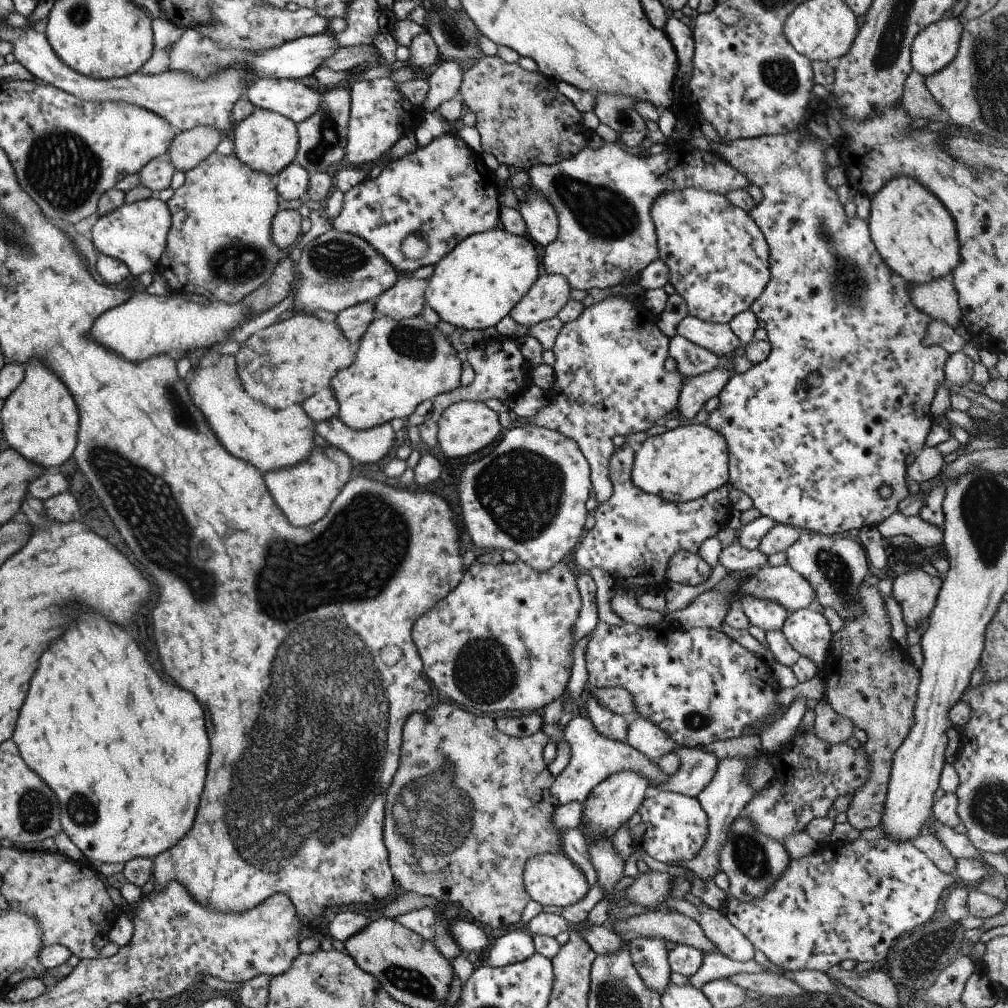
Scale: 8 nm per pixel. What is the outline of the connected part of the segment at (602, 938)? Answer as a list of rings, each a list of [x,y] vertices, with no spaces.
[[[586,919],[580,924],[570,924],[570,930],[572,928],[576,928],[580,932],[580,936],[590,944],[590,948],[596,952],[596,955],[614,954],[620,948],[624,948],[623,939],[609,929],[607,924],[592,926]]]

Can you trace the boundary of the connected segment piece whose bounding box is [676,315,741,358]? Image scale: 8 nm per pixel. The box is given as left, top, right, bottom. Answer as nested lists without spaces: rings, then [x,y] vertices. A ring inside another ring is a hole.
[[[691,315],[678,323],[676,335],[706,348],[718,358],[732,355],[741,346],[740,338],[732,332],[728,323],[706,322]]]

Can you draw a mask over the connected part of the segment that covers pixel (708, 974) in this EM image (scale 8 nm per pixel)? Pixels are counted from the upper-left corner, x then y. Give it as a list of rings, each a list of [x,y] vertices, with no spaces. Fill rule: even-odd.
[[[706,952],[704,954],[704,964],[694,976],[688,977],[690,984],[695,988],[702,989],[708,982],[724,979],[734,974],[764,972],[765,968],[755,960],[750,962],[736,962],[723,956],[721,953]]]

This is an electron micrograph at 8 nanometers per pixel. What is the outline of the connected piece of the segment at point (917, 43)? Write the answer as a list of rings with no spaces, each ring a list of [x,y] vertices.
[[[947,15],[924,28],[912,42],[913,70],[926,78],[946,68],[956,58],[962,28],[961,18],[948,18]]]

